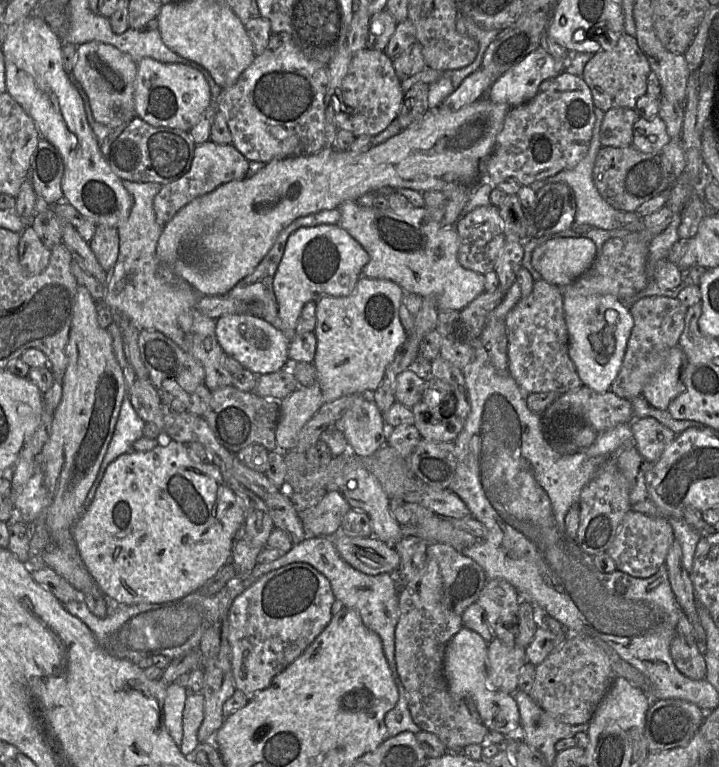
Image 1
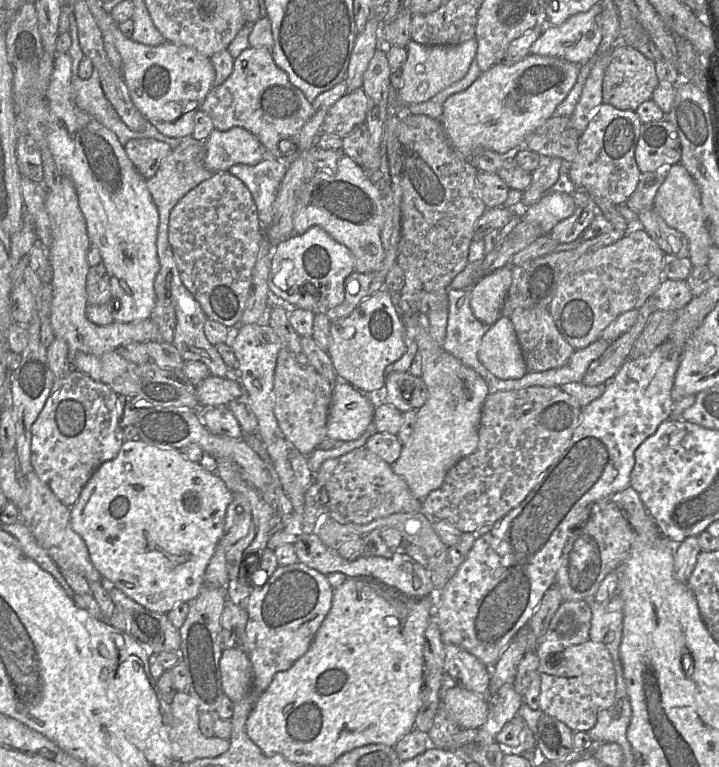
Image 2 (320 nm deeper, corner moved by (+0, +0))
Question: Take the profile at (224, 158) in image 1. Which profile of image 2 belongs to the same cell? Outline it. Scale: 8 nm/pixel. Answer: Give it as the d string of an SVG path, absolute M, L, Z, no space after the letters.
M239 126L224 131L214 128L204 145L204 164L212 173L228 171L235 164L254 165L266 157L258 138Z

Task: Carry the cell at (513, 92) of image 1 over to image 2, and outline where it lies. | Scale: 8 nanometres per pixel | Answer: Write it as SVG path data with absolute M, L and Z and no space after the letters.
M601 2L588 11L569 17L563 24L552 26L530 47L530 54L554 56L579 65L587 63L596 53L602 40Z

